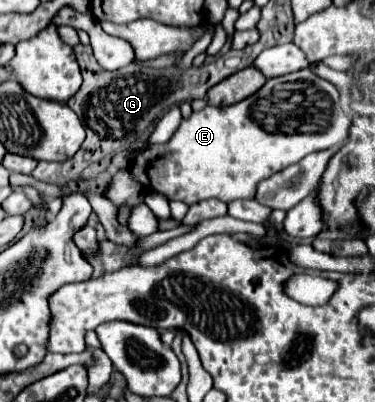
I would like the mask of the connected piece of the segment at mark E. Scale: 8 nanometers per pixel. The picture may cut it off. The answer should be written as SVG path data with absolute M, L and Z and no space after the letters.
M309 67L307 69L301 69L299 73L287 73L283 77L273 77L273 79L267 79L267 83L251 97L239 101L237 105L229 105L229 107L211 107L207 105L203 111L199 113L193 113L189 119L183 119L177 133L171 137L169 143L165 145L149 145L139 157L135 157L131 161L131 171L133 175L147 187L147 189L153 189L153 191L159 191L159 193L165 193L171 201L173 199L179 199L179 201L185 201L187 205L191 203L197 203L197 201L203 201L203 199L221 199L225 203L231 203L235 199L253 199L255 197L255 185L259 185L259 181L271 177L271 173L277 173L279 169L285 169L287 165L293 165L295 161L301 161L305 155L313 153L313 151L321 151L321 149L329 149L329 147L335 147L335 145L343 145L347 141L347 129L351 127L351 117L341 109L339 105L339 91L335 89L335 85L331 85L329 81L317 77Z

